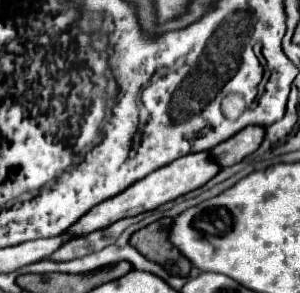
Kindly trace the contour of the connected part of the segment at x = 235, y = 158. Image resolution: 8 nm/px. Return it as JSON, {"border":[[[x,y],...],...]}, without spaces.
{"border":[[[250,125],[246,129],[242,129],[240,133],[236,133],[234,137],[230,137],[228,141],[216,145],[210,155],[220,161],[220,167],[230,167],[240,163],[246,155],[254,153],[260,143],[264,141],[264,133],[266,129],[260,125]]]}

